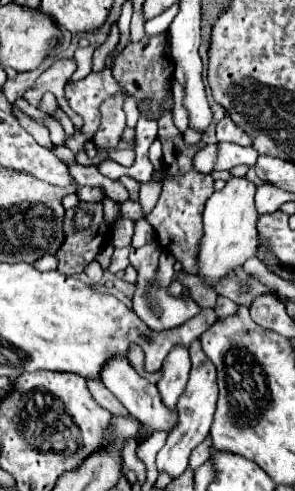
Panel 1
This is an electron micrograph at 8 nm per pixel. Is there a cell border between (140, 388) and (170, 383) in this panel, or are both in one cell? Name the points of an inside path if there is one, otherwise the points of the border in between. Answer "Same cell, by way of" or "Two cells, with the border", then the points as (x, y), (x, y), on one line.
Two cells, with the border (156, 384), (156, 387), (158, 388), (161, 397), (161, 402), (170, 411), (177, 412)

